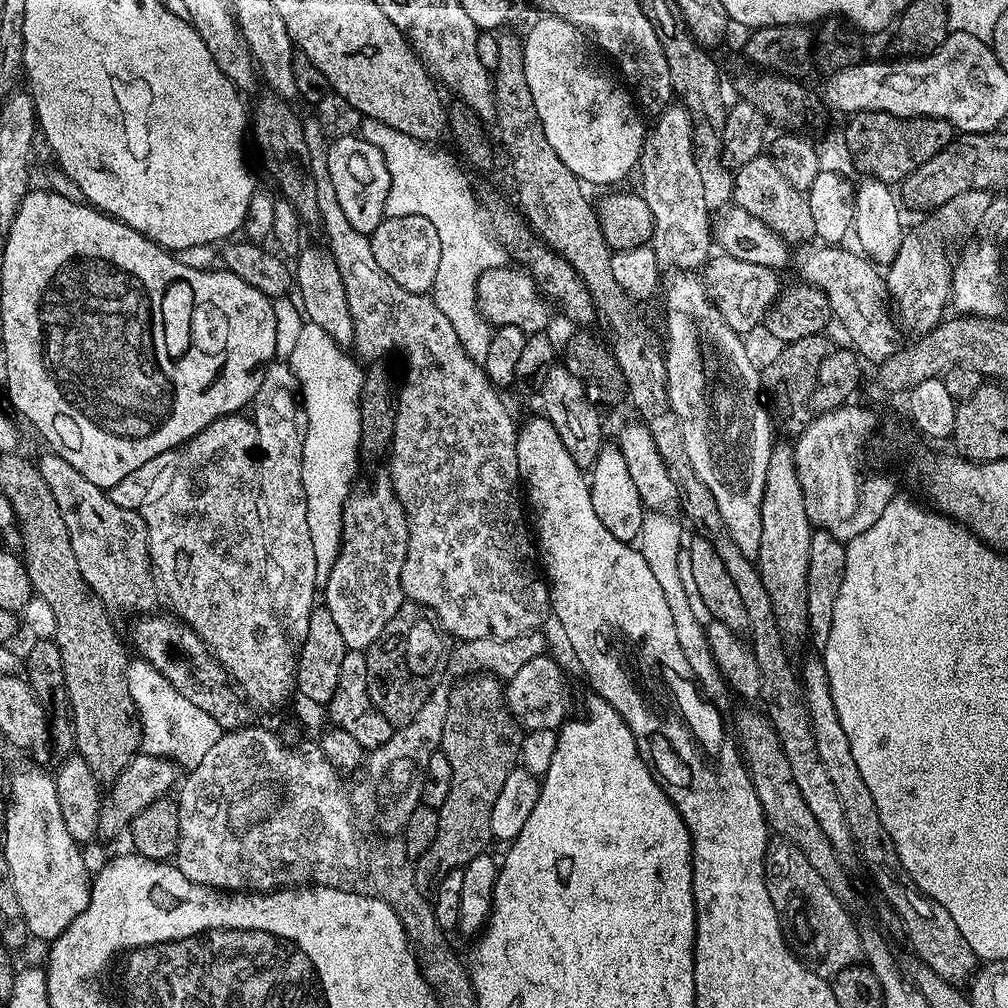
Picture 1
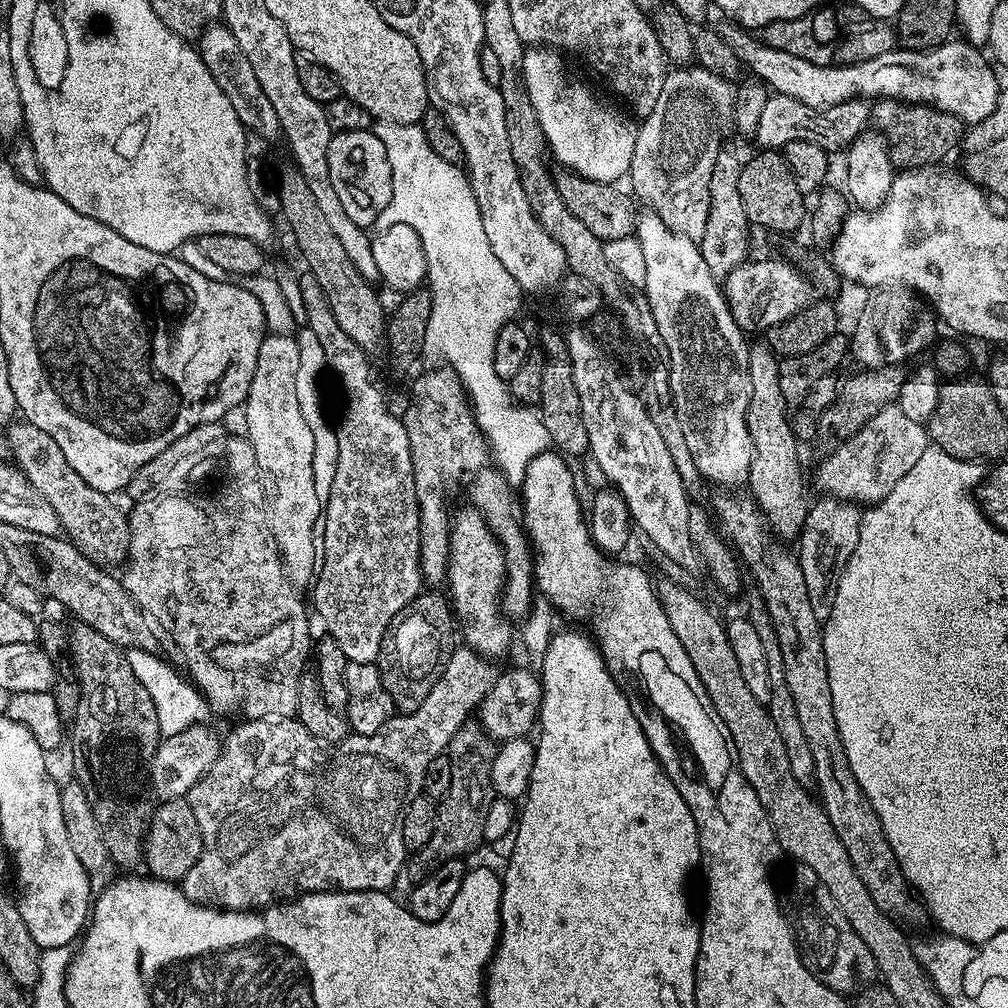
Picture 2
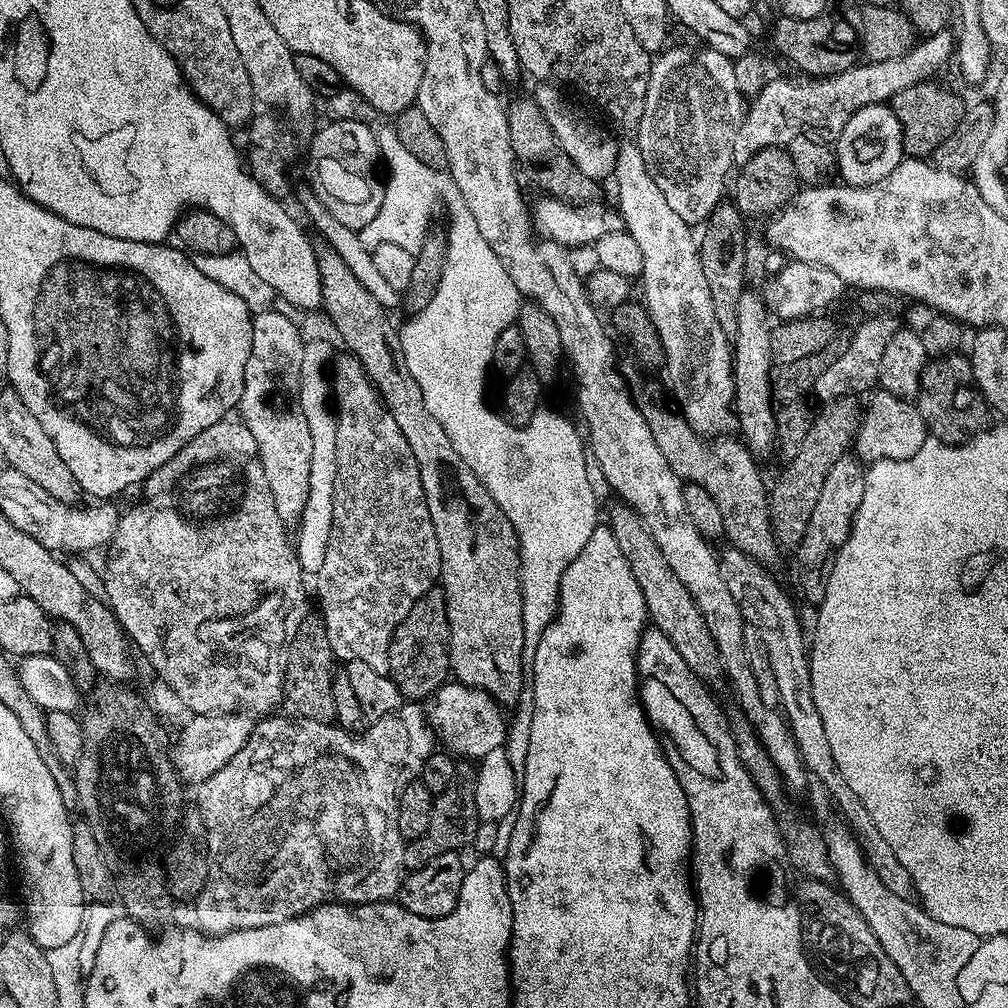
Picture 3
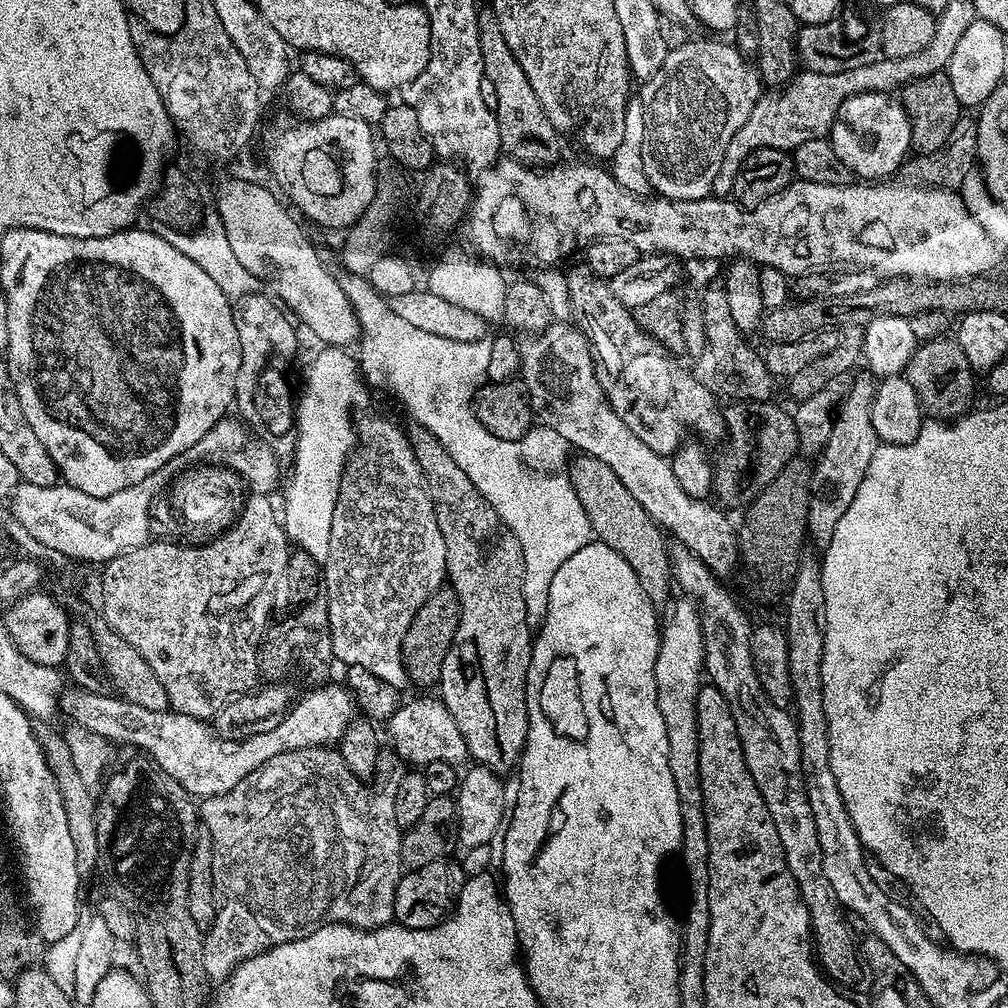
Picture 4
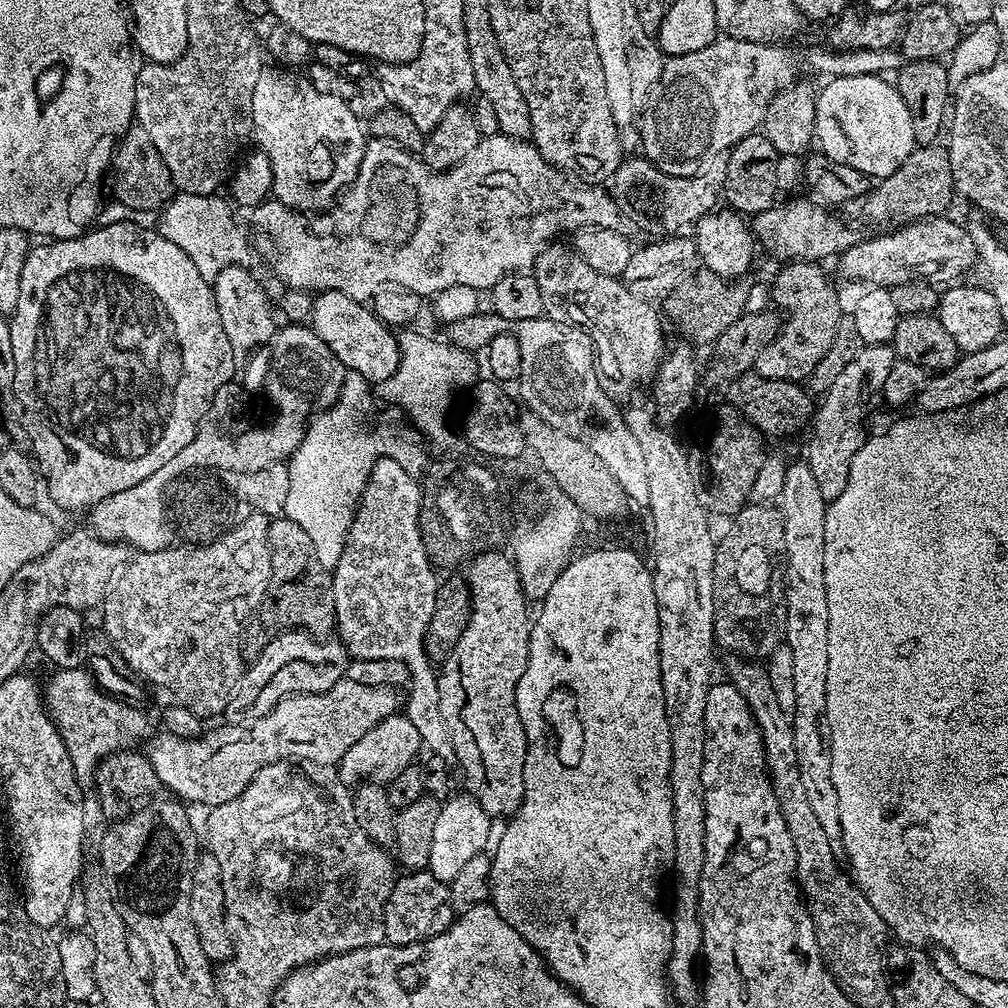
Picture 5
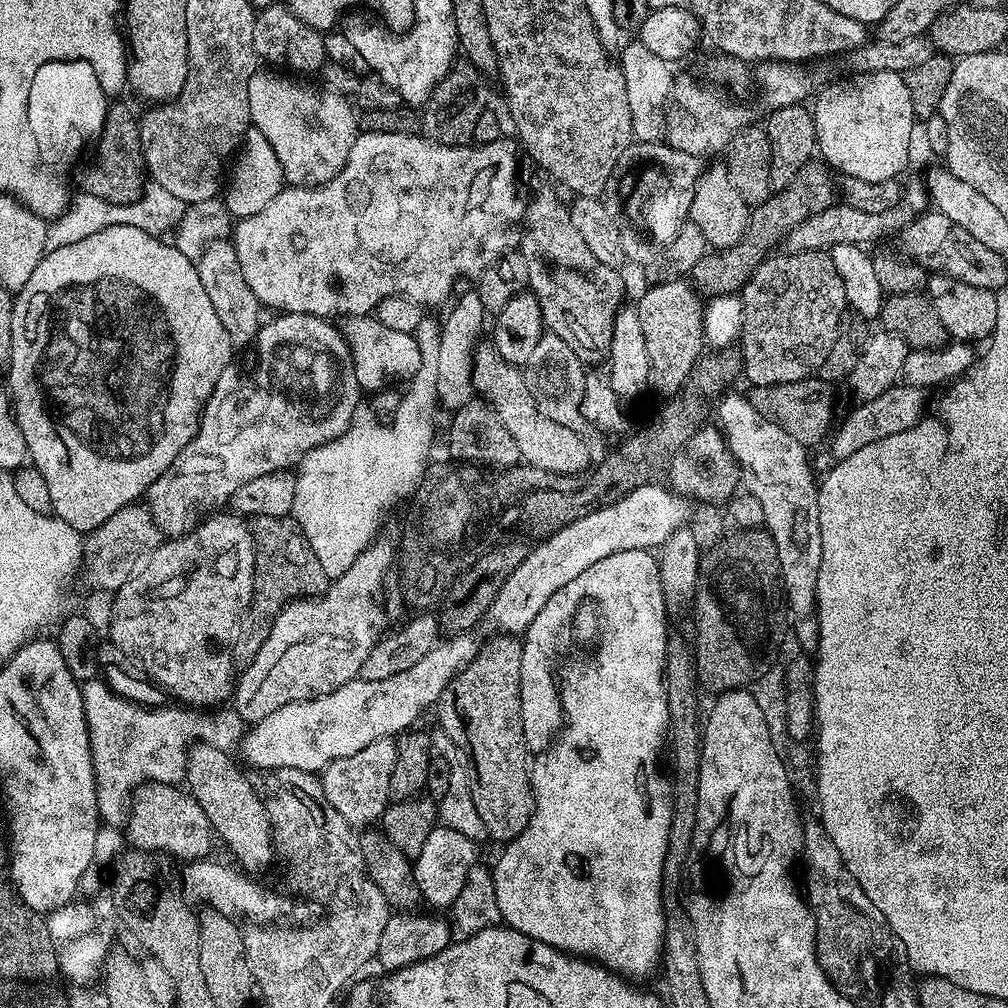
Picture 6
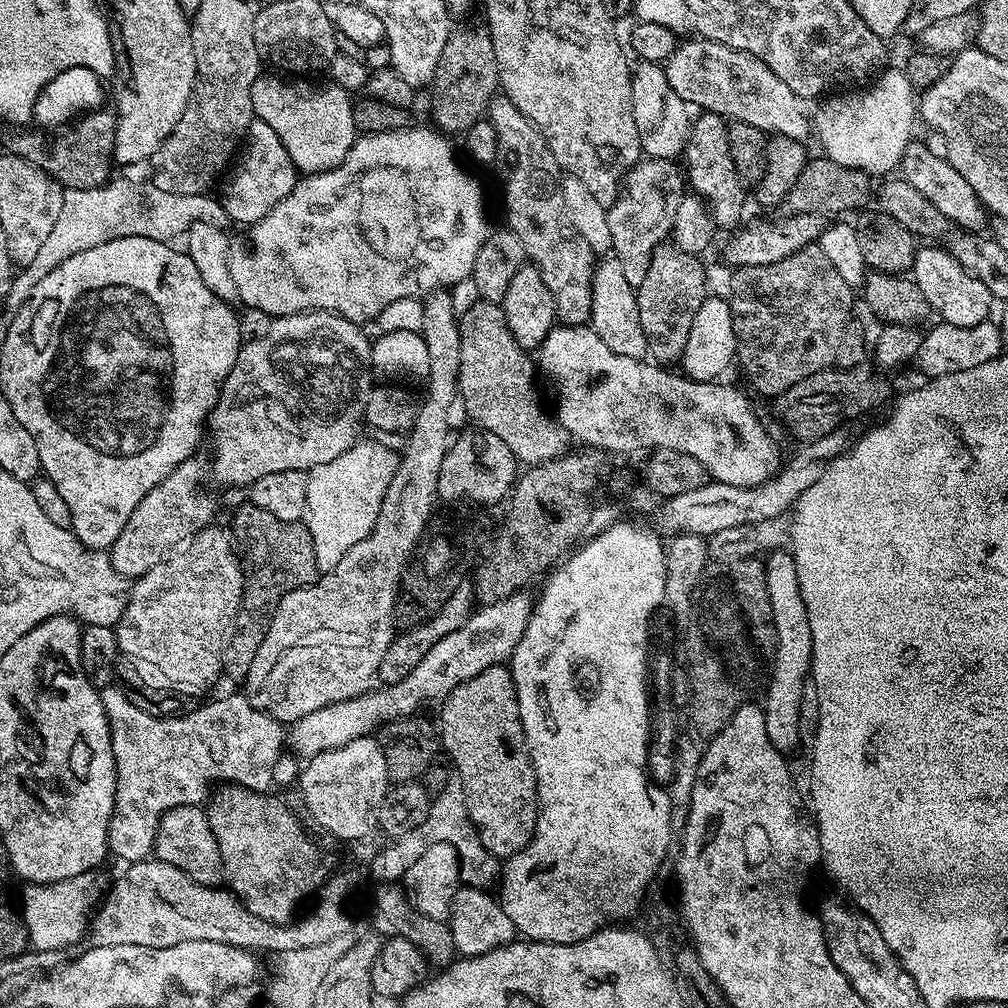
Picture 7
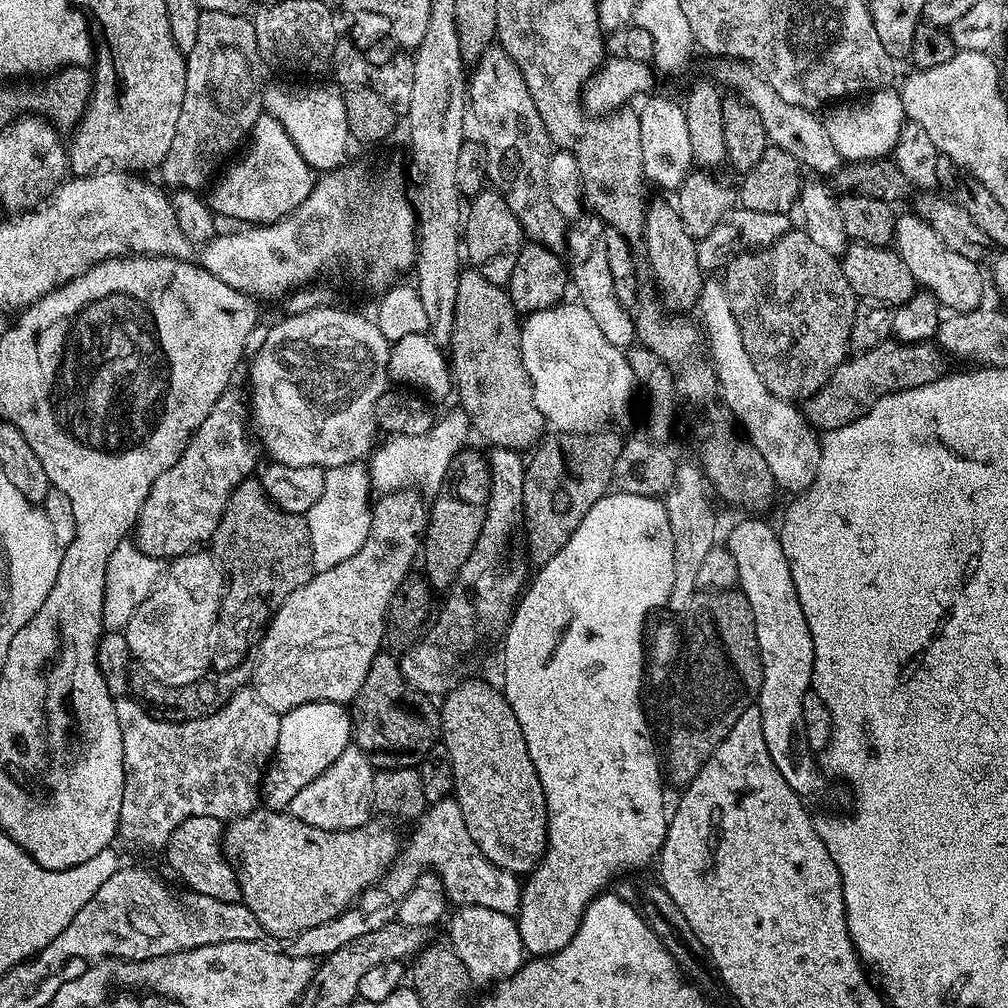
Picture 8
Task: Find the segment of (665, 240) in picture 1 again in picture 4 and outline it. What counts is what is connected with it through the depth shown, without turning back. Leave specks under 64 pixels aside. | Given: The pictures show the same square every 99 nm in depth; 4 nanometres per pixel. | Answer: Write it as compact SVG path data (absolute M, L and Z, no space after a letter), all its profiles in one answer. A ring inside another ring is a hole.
M692 38L686 44L669 51L666 62L662 62L662 70L658 70L658 74L654 74L654 78L643 81L641 88L644 89L638 93L638 99L644 111L644 125L646 126L646 134L642 142L642 166L646 170L646 178L649 185L653 189L657 188L660 191L657 193L666 200L702 200L706 196L713 195L715 179L718 177L719 168L722 166L727 143L734 137L735 132L741 129L742 124L746 122L746 118L750 117L750 112L753 110L754 104L758 102L762 95L760 73L750 63L749 57L737 50L735 43L728 42L728 44L723 44L720 41L723 39L712 39L716 40L694 40Z

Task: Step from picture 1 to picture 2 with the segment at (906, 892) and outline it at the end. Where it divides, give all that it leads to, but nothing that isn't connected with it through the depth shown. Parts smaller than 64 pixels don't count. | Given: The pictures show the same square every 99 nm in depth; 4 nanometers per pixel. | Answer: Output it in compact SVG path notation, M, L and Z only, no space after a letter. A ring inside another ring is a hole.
M724 491L728 492L717 498L714 512L747 575L749 572L756 579L759 599L772 620L782 650L786 686L790 686L790 698L794 698L794 710L798 710L798 723L806 733L810 754L814 754L814 782L820 786L818 798L838 838L842 839L842 846L846 847L858 878L862 878L862 886L870 890L870 898L874 898L874 902L878 902L878 906L893 918L920 920L926 916L925 909L910 891L909 882L882 830L881 820L870 806L862 786L858 786L854 770L850 770L846 746L842 746L842 734L838 734L838 722L834 718L834 702L830 698L830 674L826 670L822 624L814 618L810 607L802 566L791 551L788 553L784 549L787 547L768 525L751 495L735 496L732 493L735 491Z

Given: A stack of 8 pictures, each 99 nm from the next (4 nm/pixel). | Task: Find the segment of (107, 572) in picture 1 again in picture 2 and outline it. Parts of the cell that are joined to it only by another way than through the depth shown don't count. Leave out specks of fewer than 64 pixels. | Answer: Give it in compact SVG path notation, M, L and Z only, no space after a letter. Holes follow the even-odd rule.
M23 418L7 425L8 441L12 451L11 459L24 477L54 506L54 514L58 514L58 522L66 533L67 539L76 545L82 554L89 556L95 564L101 566L123 565L128 554L130 530L127 515L112 505L113 497L106 492L94 490L66 462L66 454L58 447L58 442L46 434L46 430L38 430L38 426Z

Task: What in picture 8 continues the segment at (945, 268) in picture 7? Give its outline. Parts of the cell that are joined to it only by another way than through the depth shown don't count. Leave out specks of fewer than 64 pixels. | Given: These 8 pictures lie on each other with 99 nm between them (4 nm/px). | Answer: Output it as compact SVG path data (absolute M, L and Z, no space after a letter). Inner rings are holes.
M909 214L897 215L896 235L894 237L895 251L899 252L902 262L906 262L906 267L910 269L910 274L914 274L917 285L925 293L928 293L936 300L937 305L948 307L953 313L973 312L981 307L984 296L984 284L986 288L986 276L980 273L981 265L970 258L962 258L962 254L957 254L930 230L930 226L922 217Z

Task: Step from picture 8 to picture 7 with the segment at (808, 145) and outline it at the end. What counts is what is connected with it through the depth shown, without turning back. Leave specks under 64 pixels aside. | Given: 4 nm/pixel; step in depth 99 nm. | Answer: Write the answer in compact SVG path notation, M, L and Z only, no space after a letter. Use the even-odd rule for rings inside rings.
M703 38L690 39L685 39L685 44L684 41L677 43L676 48L662 64L666 82L670 82L670 90L674 90L678 98L685 100L693 109L713 112L724 117L725 121L746 122L750 126L758 126L758 130L765 134L794 138L801 142L807 141L808 135L813 135L814 124L800 105L803 104L801 97L796 96L794 90L790 90L790 86L786 86L786 82L782 82L782 78L778 78L778 74L774 74L770 66L766 66L766 62L754 58L754 54L740 52L722 42Z

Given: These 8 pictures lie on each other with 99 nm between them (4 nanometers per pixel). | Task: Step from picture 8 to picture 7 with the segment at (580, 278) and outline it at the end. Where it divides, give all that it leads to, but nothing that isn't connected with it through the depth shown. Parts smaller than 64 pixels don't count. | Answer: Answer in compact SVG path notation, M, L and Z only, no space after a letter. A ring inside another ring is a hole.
M610 254L599 259L593 267L591 296L590 326L602 338L602 342L614 353L634 360L643 359L648 351L639 321L635 287L629 284L620 260L615 255Z

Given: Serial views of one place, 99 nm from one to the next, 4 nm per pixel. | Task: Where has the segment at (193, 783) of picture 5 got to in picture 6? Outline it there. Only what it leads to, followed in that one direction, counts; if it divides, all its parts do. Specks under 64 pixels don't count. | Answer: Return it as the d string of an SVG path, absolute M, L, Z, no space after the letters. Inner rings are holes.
M452 634L432 645L426 654L410 670L402 670L402 674L394 674L394 678L382 678L382 682L370 682L359 678L351 680L346 686L338 686L325 696L313 700L303 700L282 706L282 710L274 710L266 718L251 725L245 731L243 740L238 745L238 752L244 755L245 765L253 764L256 768L293 768L303 772L319 773L330 762L338 758L346 758L350 754L358 754L358 750L370 746L370 742L378 742L385 738L395 738L401 732L407 732L412 724L428 707L439 701L440 695L453 678L475 658L478 651L478 640L472 634Z

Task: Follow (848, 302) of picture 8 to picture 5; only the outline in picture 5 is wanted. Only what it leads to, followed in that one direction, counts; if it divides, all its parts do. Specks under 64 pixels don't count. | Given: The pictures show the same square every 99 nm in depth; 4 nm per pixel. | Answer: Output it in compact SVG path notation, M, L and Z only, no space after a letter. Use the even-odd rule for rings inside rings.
M788 262L783 265L788 276L800 276L797 280L780 280L772 288L777 309L785 308L792 317L780 325L780 333L754 357L754 371L767 380L807 381L808 375L822 362L842 315L840 296L836 288L820 273L821 265L816 262ZM780 307L780 308L779 308Z

